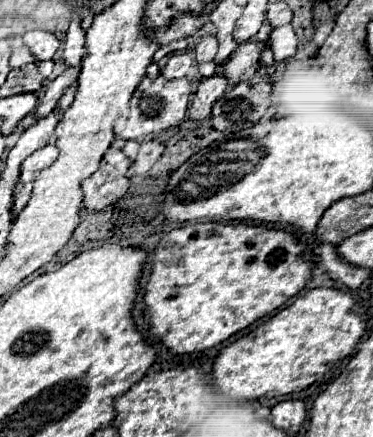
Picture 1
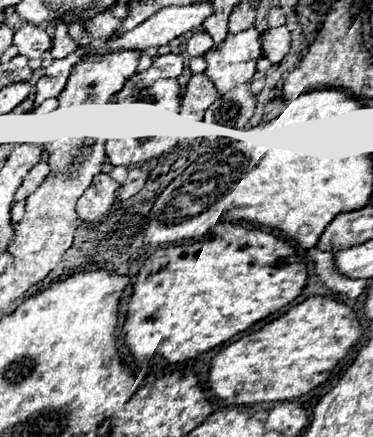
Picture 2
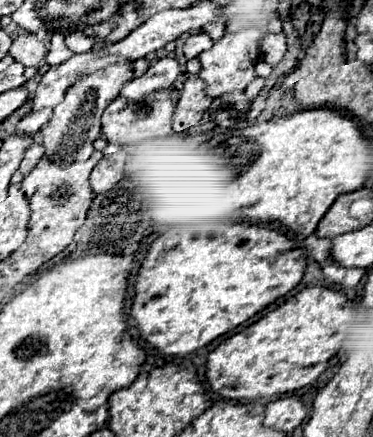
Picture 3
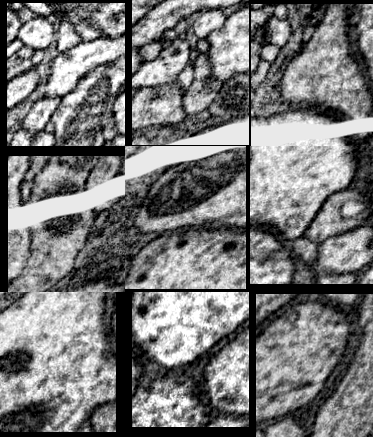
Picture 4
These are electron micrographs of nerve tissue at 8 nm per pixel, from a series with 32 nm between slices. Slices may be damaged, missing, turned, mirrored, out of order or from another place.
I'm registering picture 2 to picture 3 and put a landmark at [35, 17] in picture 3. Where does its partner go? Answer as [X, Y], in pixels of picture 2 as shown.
[37, 8]

